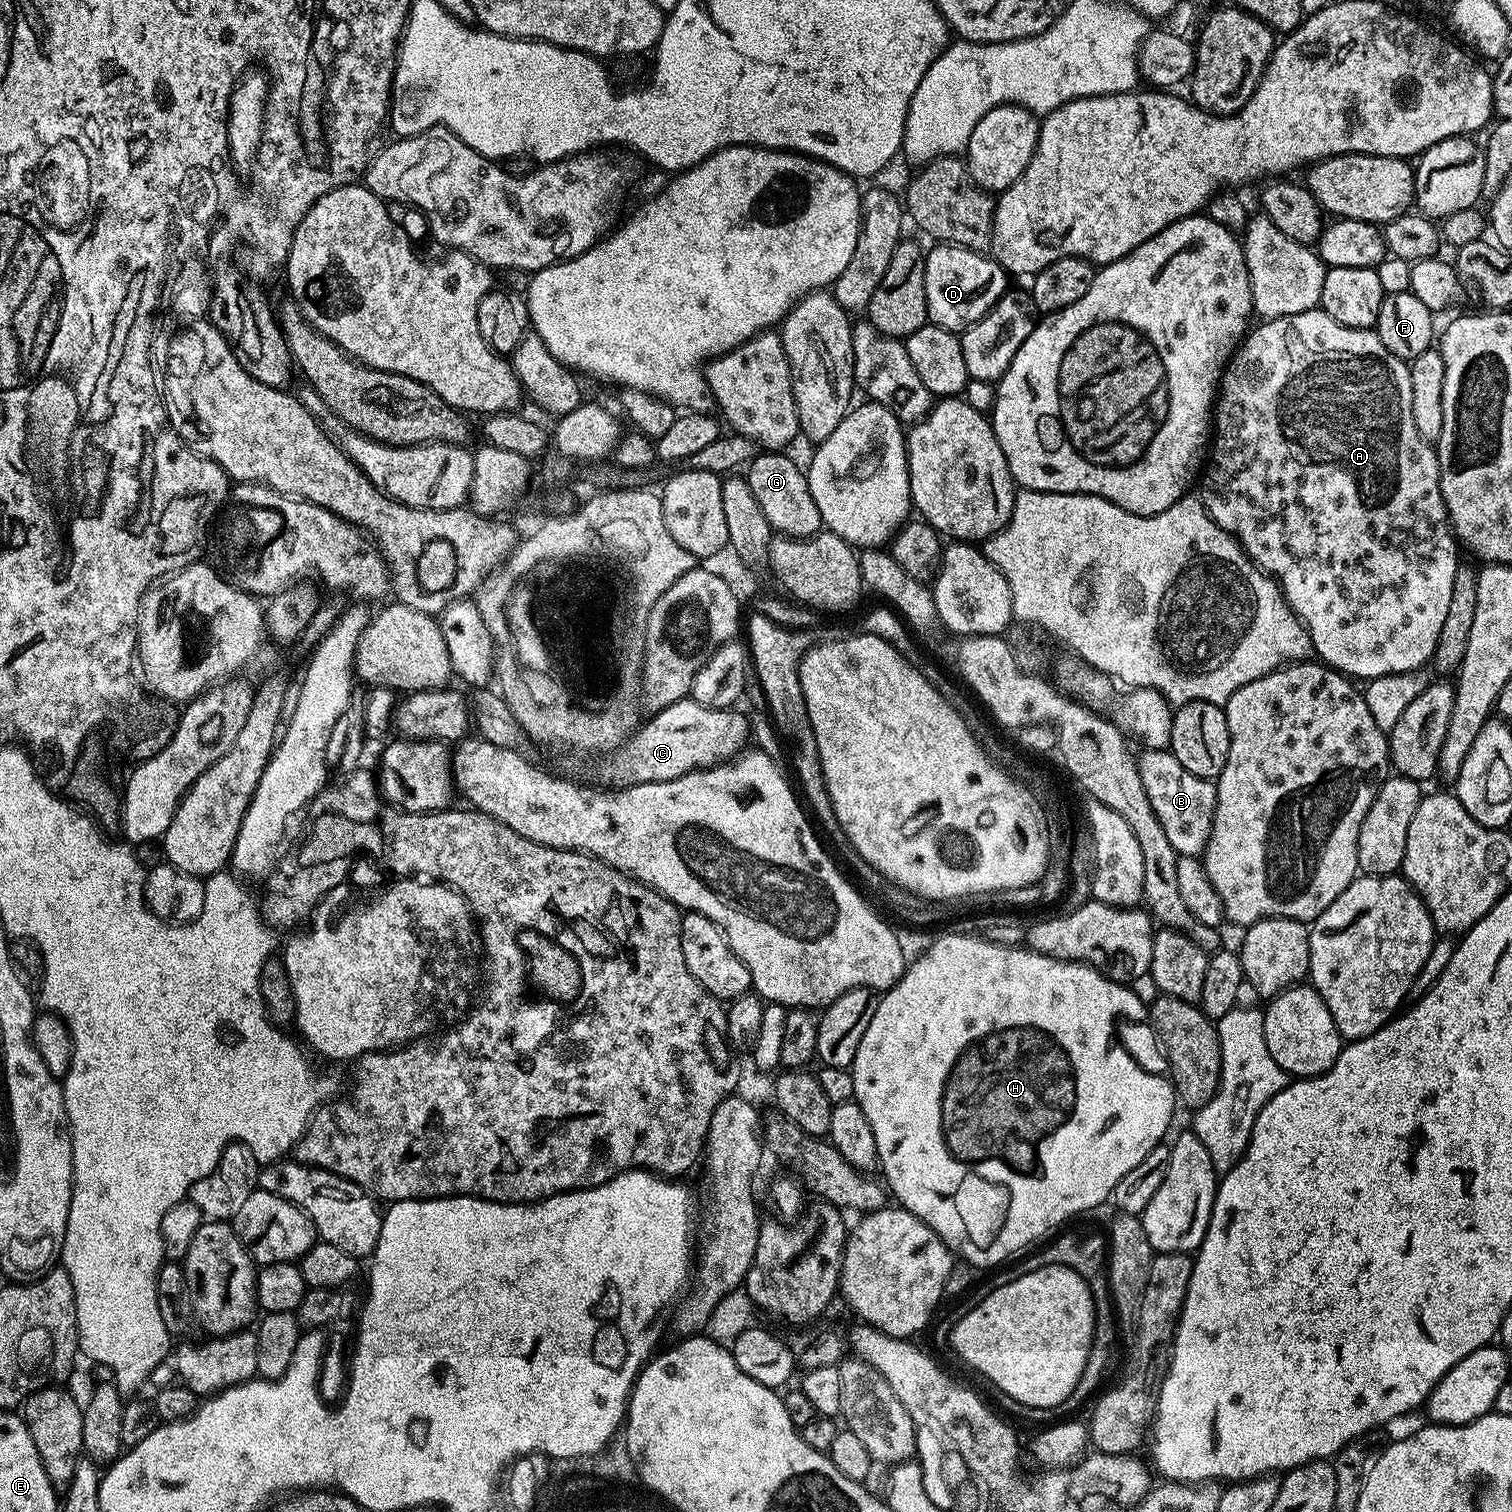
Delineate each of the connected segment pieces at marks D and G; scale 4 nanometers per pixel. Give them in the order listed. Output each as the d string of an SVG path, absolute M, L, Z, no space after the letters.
M943 242L932 247L936 248L929 247L924 258L928 318L938 327L959 334L981 320L998 303L1009 287L1010 276L991 255Z
M761 451L747 465L746 479L750 490L754 494L754 502L758 502L758 506L762 506L762 514L766 514L766 522L771 526L773 533L784 538L807 538L821 531L822 525L818 514L818 506L814 506L814 498L810 494L807 475L799 471L790 462L790 459L784 456L783 451Z

